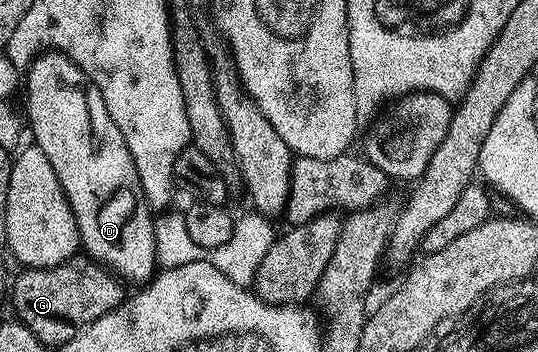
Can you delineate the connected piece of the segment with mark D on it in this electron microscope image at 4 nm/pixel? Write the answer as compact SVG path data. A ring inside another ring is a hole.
M52 50L44 51L42 54L35 57L34 62L30 64L28 70L25 72L24 91L25 87L26 111L24 110L24 115L28 120L29 134L30 131L34 134L33 142L44 153L44 157L48 157L48 161L52 161L52 169L56 169L56 177L60 181L60 185L68 197L68 205L76 217L81 250L85 252L89 258L95 259L95 261L101 263L102 266L110 268L119 279L125 281L127 284L138 283L134 285L142 285L153 279L156 274L156 268L158 267L156 237L154 236L155 216L152 214L150 206L146 204L146 198L144 197L142 186L140 185L140 177L136 173L136 165L132 161L132 153L128 153L128 145L124 145L124 133L120 133L120 129L116 129L116 121L112 121L112 117L108 117L108 105L104 101L100 89L96 89L94 82L90 80L69 57L64 53Z

